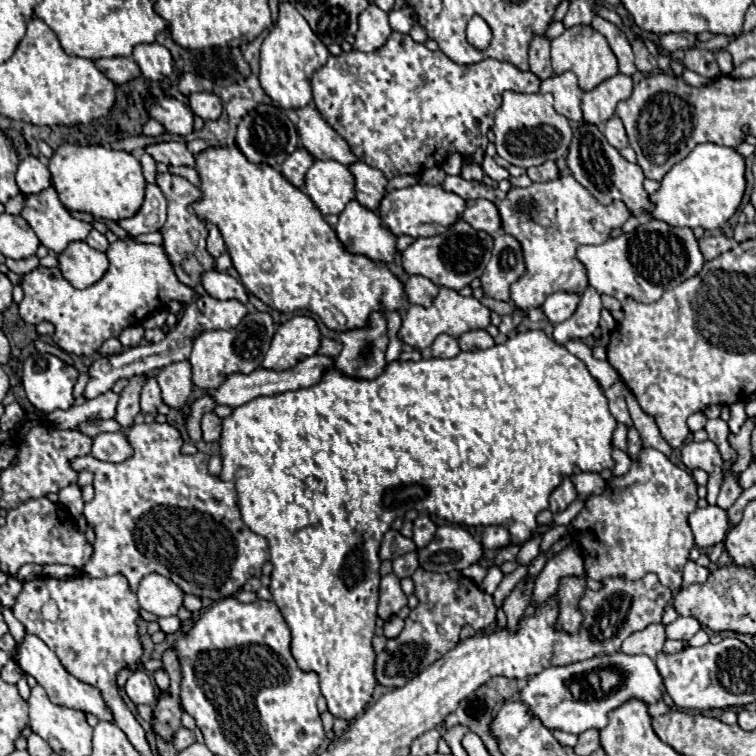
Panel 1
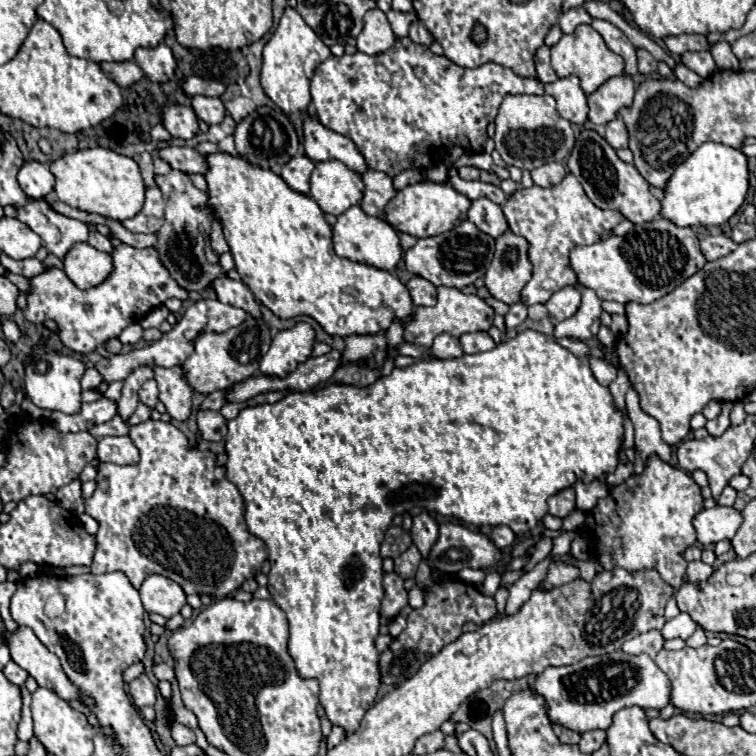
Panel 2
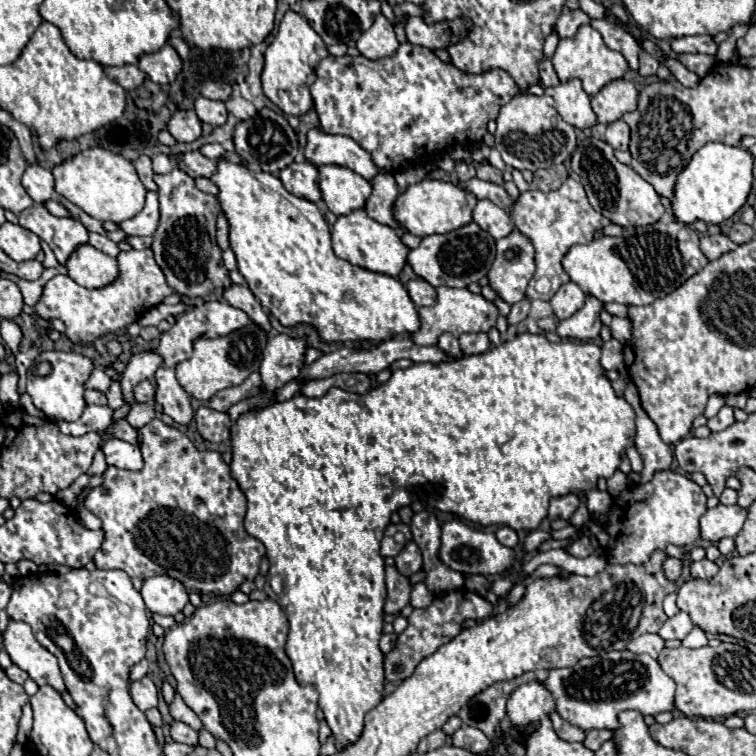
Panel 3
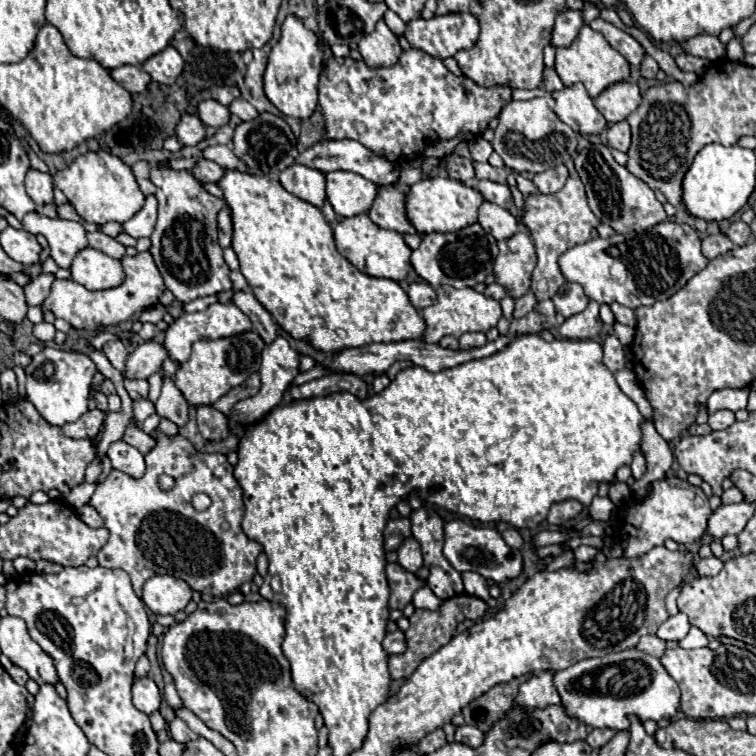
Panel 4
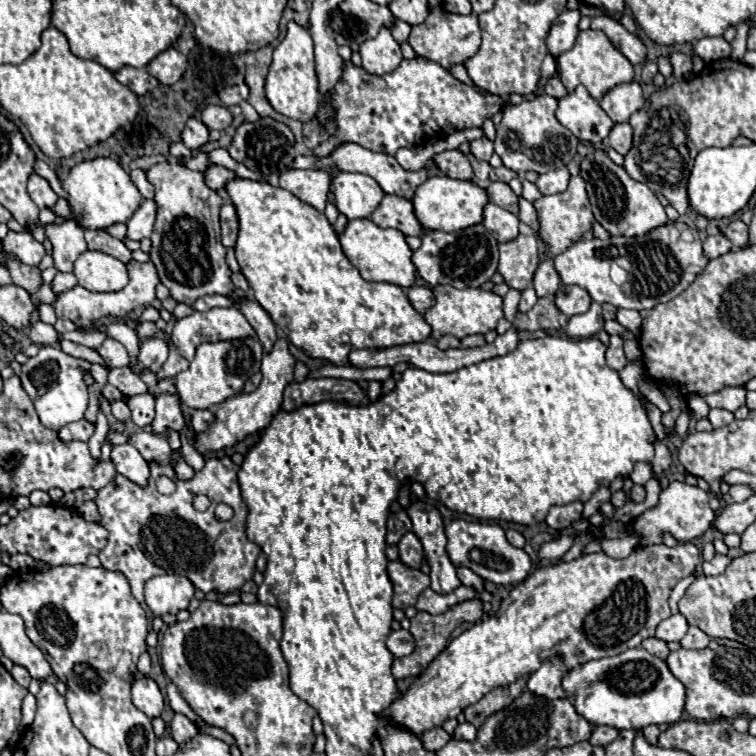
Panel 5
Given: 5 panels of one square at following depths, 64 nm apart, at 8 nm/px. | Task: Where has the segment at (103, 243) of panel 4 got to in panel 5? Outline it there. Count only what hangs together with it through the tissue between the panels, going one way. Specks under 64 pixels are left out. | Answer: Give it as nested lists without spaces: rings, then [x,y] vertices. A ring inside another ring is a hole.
[[[88,230],[88,232],[84,234],[84,238],[86,238],[90,250],[98,250],[98,252],[110,254],[110,256],[118,258],[118,260],[124,262],[124,264],[130,264],[130,262],[132,262],[132,252],[128,250],[128,246],[126,246],[122,240],[110,236],[108,232]]]

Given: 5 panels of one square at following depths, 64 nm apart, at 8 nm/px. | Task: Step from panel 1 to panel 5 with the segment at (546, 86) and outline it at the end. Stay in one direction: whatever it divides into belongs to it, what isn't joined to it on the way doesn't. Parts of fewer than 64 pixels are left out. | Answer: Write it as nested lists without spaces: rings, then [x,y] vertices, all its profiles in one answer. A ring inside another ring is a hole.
[[[578,86],[572,94],[558,100],[556,118],[580,142],[590,144],[602,142],[614,128],[610,116],[600,108],[600,104],[588,94],[584,86]]]

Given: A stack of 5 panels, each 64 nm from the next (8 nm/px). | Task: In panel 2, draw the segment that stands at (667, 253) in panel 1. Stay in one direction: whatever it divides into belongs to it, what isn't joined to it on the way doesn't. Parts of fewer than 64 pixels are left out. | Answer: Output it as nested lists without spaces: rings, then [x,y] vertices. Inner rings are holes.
[[[656,216],[652,222],[646,222],[642,226],[636,226],[626,236],[606,236],[590,246],[576,246],[570,252],[570,268],[574,270],[578,278],[578,286],[592,288],[600,300],[614,300],[620,304],[638,302],[638,304],[650,304],[668,292],[672,292],[676,286],[680,286],[684,280],[688,280],[692,274],[702,270],[706,264],[704,254],[700,252],[696,232],[692,228],[680,228],[672,224],[670,220],[664,220],[662,216]]]

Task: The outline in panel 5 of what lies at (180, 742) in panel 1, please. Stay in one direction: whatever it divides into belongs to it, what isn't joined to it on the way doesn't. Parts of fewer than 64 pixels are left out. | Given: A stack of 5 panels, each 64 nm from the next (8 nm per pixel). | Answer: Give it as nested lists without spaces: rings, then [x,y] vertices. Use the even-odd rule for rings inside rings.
[[[174,714],[170,722],[170,734],[176,742],[188,742],[198,734],[198,728],[184,714]]]

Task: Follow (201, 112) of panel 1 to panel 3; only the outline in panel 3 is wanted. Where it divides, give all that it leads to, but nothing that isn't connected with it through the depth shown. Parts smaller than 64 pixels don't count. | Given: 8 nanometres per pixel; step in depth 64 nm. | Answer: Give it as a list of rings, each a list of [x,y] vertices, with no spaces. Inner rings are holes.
[[[198,98],[194,104],[194,110],[198,114],[198,118],[210,126],[224,126],[226,124],[226,116],[228,110],[222,102],[218,100],[208,100],[208,98]]]

